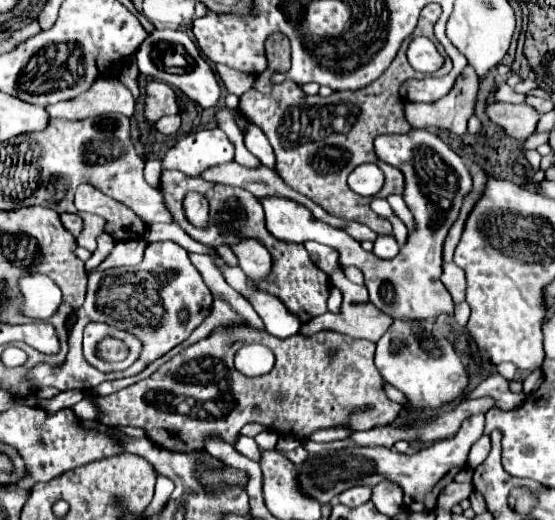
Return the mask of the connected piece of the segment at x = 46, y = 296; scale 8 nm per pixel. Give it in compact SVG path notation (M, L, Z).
M41 272L23 274L19 278L19 290L23 294L23 304L19 306L21 316L33 320L47 320L61 304L61 290L51 278Z

